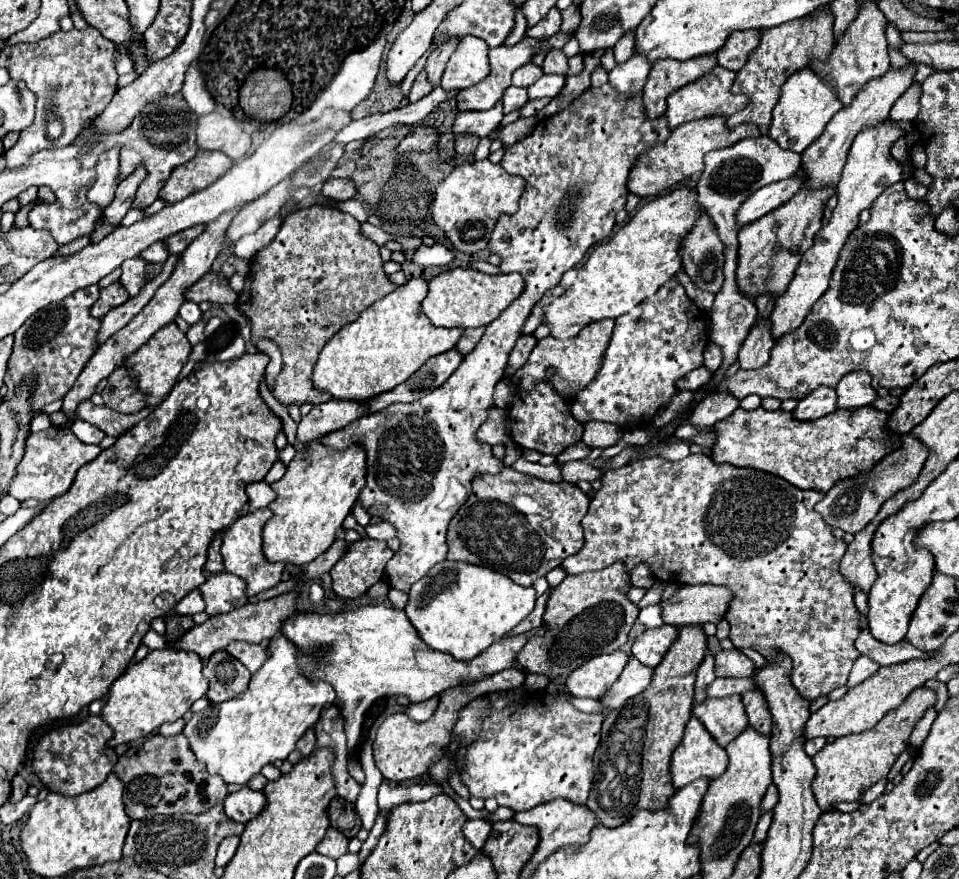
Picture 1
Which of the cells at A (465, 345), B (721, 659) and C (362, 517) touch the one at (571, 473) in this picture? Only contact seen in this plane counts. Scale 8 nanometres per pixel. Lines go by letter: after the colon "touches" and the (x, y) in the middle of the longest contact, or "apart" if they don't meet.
A: apart
B: apart
C: apart

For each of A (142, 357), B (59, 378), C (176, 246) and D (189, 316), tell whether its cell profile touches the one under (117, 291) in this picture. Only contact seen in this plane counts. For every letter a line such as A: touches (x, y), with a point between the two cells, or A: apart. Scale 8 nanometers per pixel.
A: apart
B: touches (92, 305)
C: apart
D: apart

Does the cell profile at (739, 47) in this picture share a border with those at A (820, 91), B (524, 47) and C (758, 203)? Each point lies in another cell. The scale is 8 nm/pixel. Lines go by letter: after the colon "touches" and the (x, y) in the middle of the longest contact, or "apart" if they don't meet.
A: apart
B: apart
C: apart

